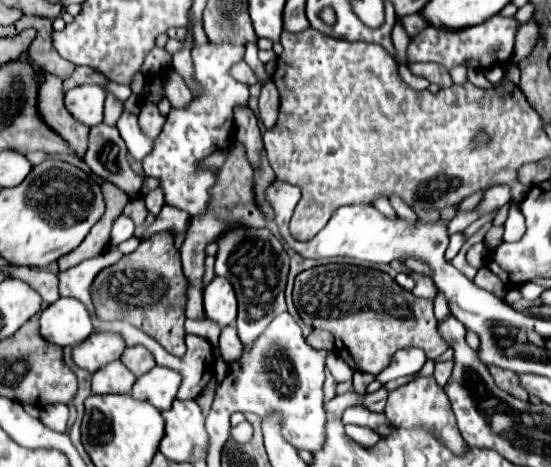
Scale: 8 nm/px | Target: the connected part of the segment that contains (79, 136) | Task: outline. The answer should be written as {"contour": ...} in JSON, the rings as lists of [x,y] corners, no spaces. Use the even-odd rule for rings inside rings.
{"contour":[[[47,75],[47,81],[39,87],[37,111],[41,111],[41,117],[45,119],[45,125],[49,125],[57,135],[61,135],[65,141],[69,141],[69,147],[71,147],[73,155],[83,159],[85,147],[87,147],[89,127],[75,121],[69,115],[69,111],[65,109],[59,77]]]}

